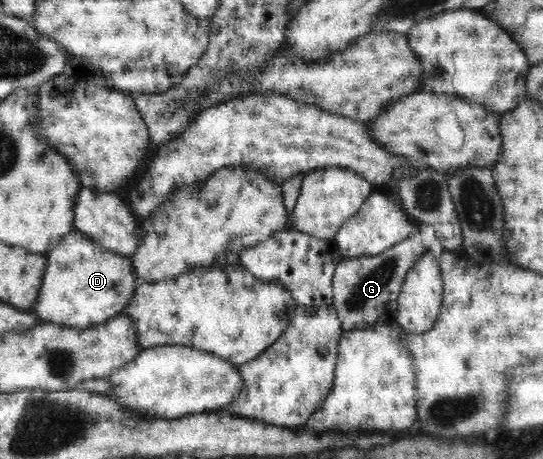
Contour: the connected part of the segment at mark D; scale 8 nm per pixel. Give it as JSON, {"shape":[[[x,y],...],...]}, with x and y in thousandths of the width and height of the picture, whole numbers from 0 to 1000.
{"shape":[[[142,501],[112,519],[87,551],[87,586],[59,669],[68,695],[140,717],[171,717],[234,673],[256,614],[241,560],[188,540]]]}

